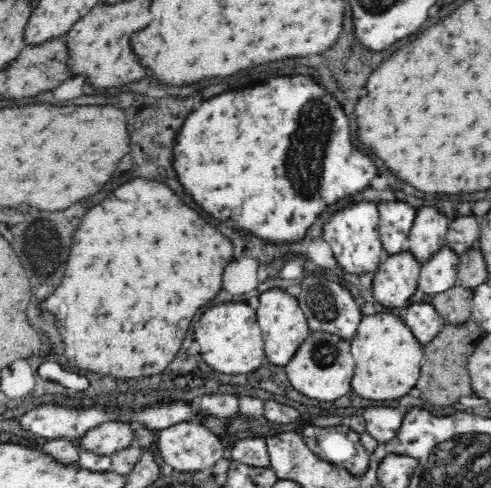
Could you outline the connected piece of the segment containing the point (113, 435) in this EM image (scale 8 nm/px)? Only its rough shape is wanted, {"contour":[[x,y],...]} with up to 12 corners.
{"contour":[[124,420],[91,428],[77,442],[110,456],[135,445]]}

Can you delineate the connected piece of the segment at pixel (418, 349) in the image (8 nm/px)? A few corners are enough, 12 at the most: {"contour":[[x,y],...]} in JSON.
{"contour":[[387,309],[349,340],[362,398],[398,400],[416,386],[423,345]]}

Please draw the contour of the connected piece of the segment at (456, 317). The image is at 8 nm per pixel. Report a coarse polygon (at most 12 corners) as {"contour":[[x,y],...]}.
{"contour":[[455,284],[432,295],[446,323],[471,318],[473,289]]}

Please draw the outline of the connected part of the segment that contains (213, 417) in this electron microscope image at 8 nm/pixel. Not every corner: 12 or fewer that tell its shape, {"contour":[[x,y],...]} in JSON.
{"contour":[[206,394],[200,400],[203,425],[224,438],[220,424],[238,414],[239,397]]}

